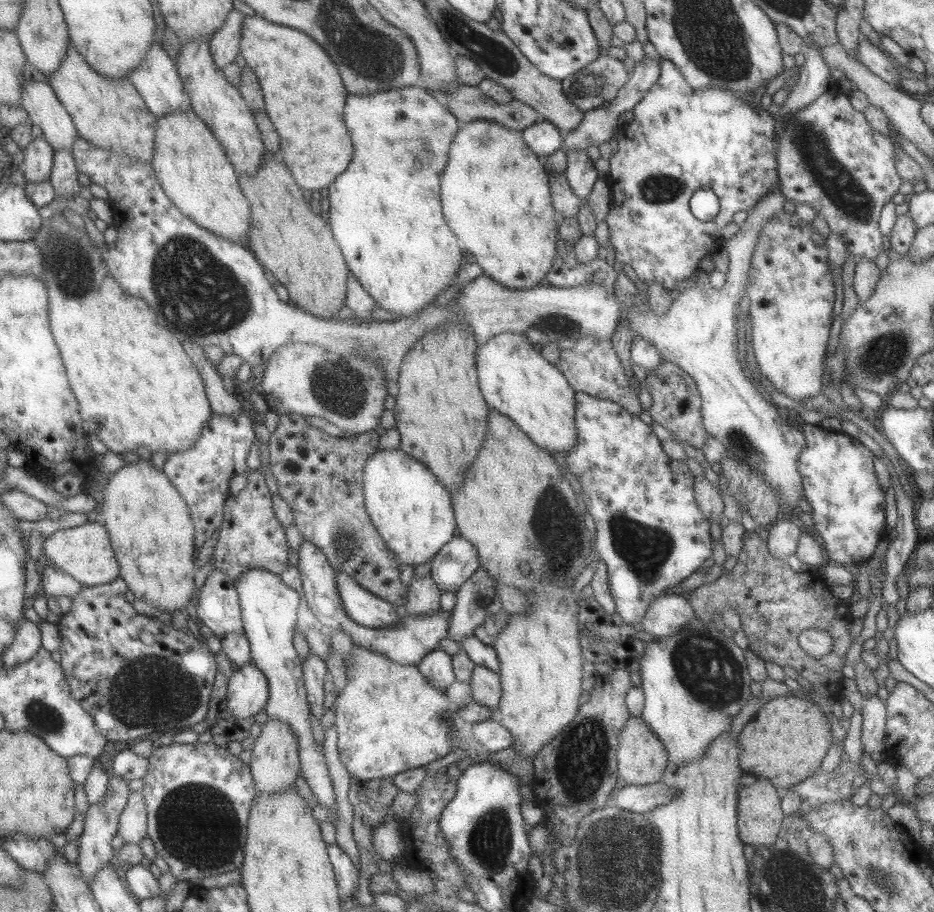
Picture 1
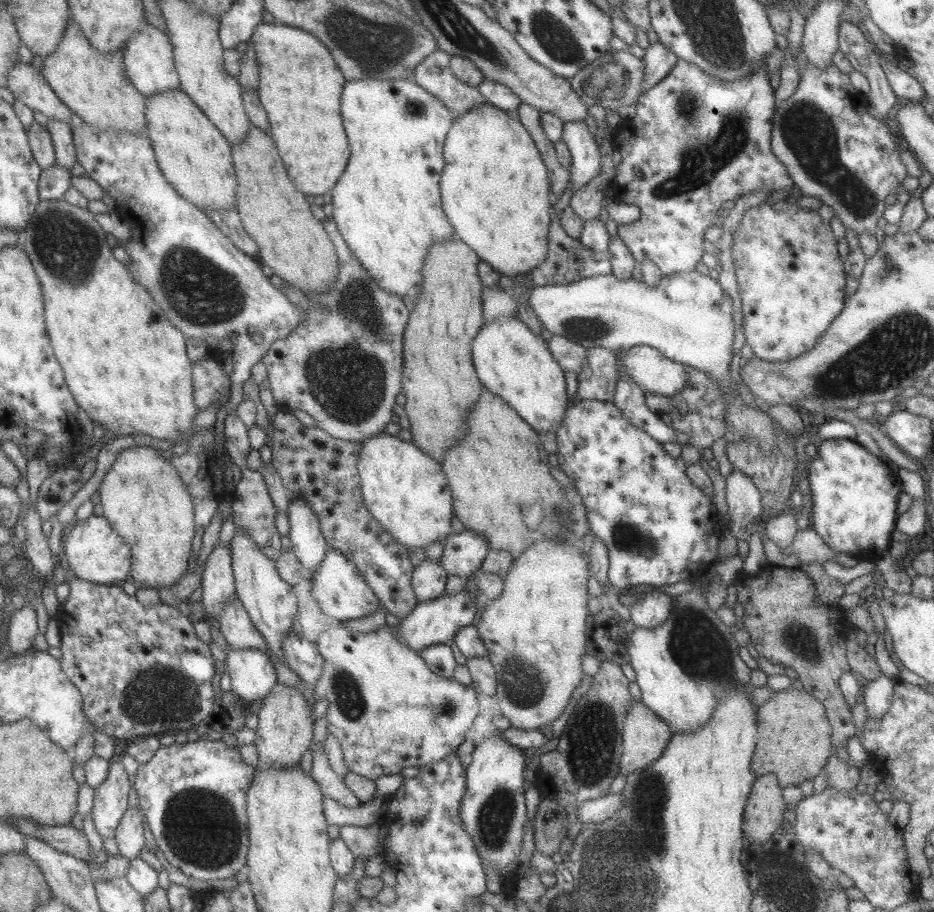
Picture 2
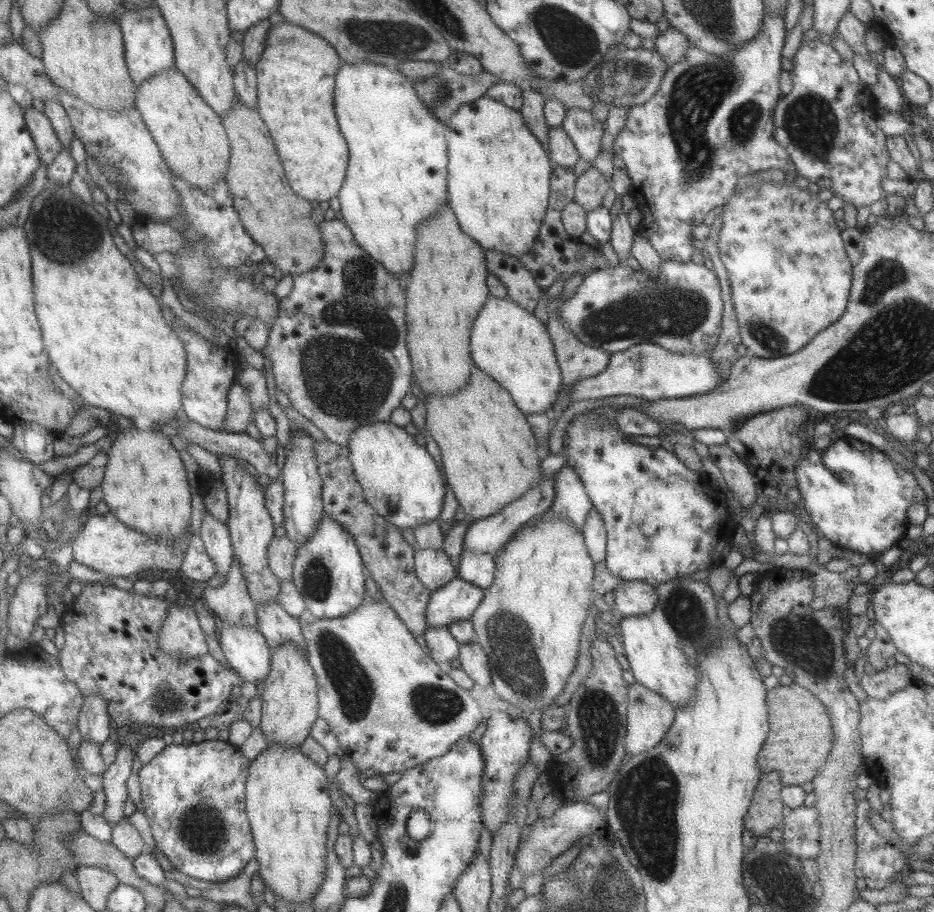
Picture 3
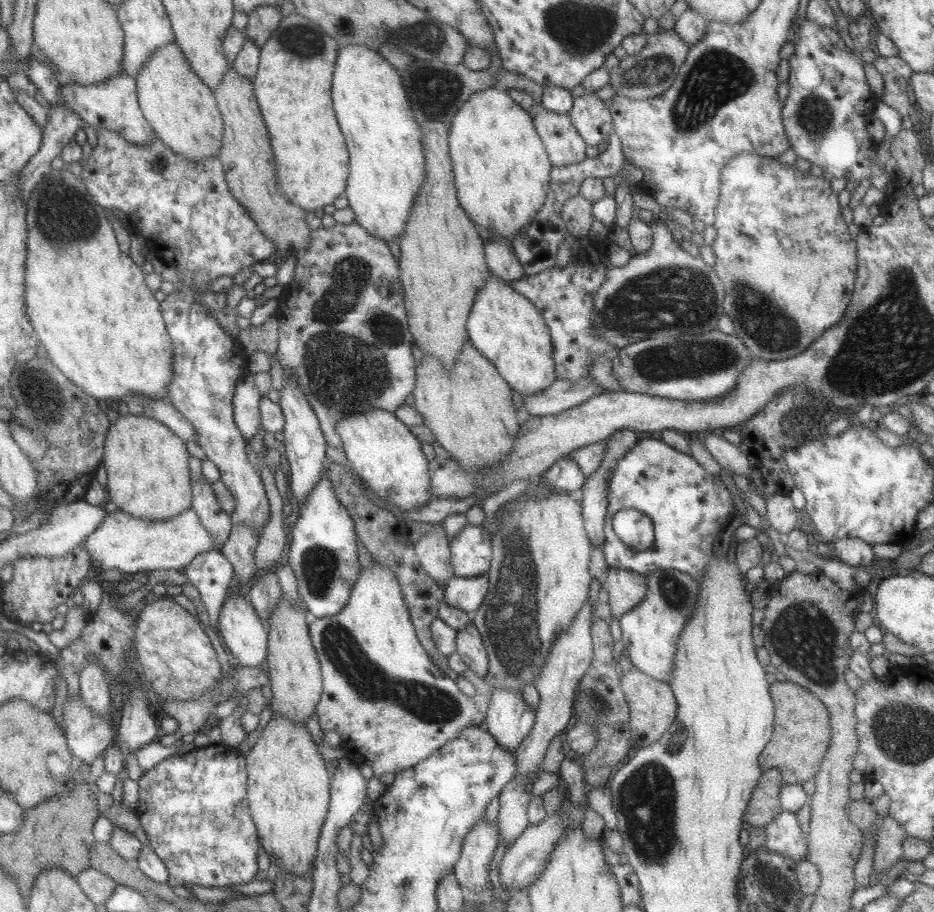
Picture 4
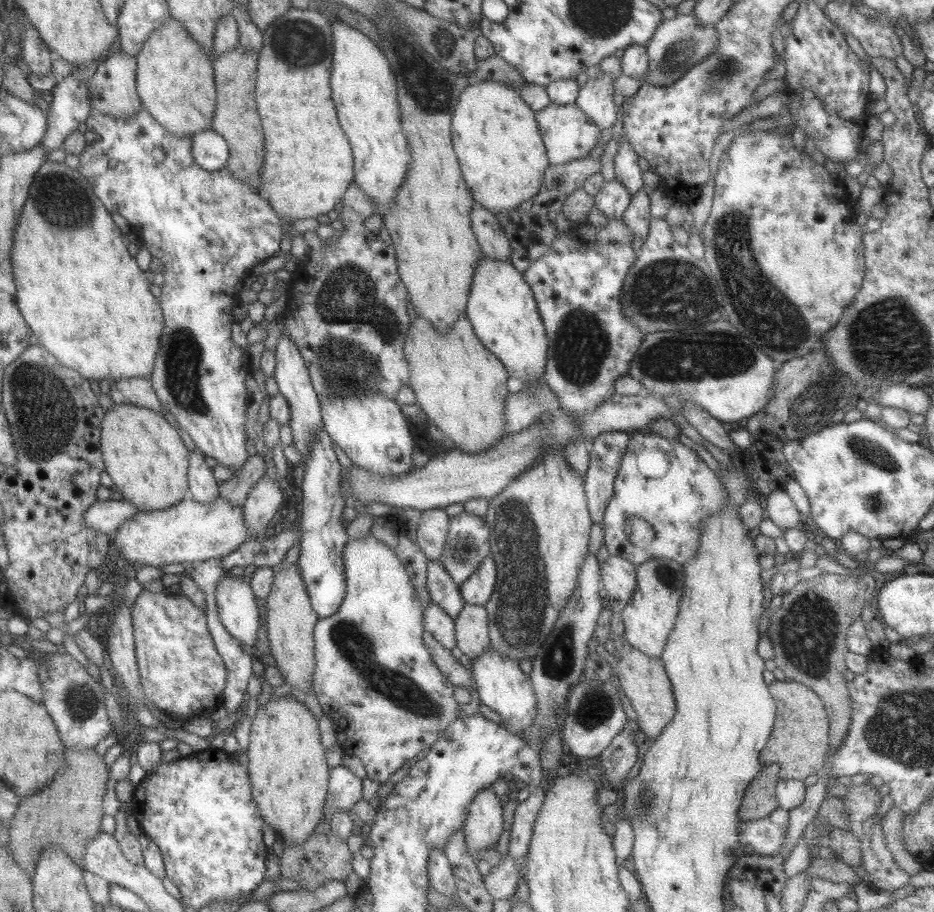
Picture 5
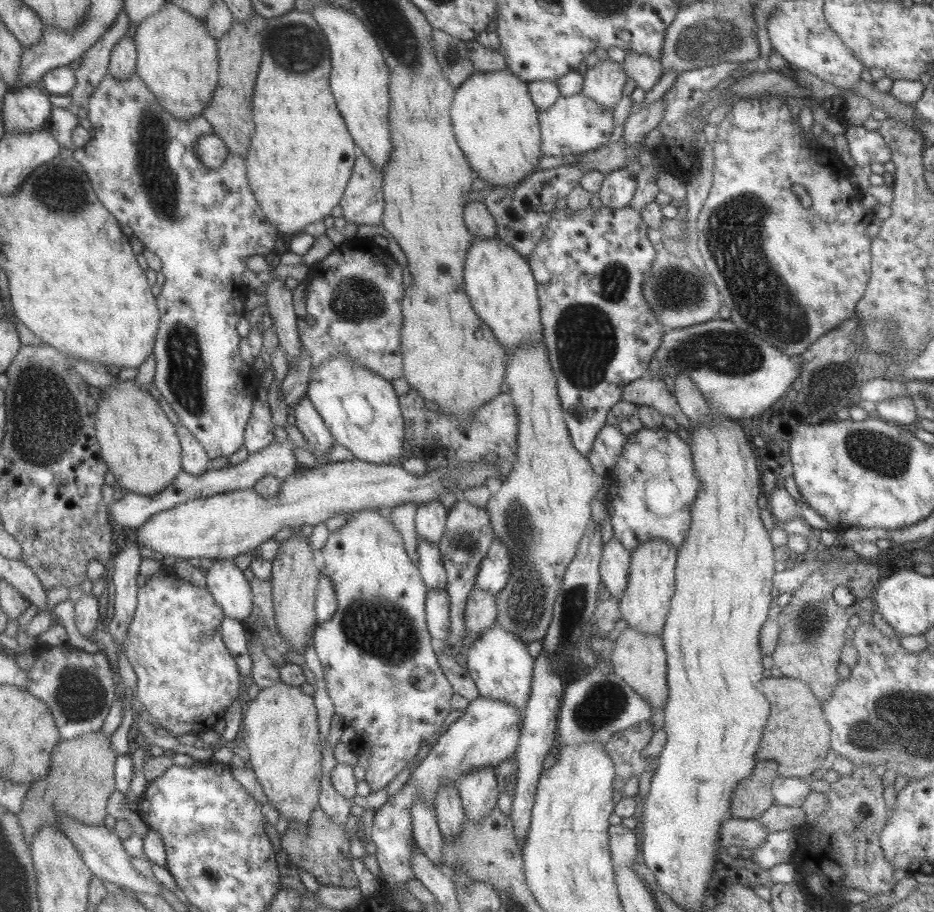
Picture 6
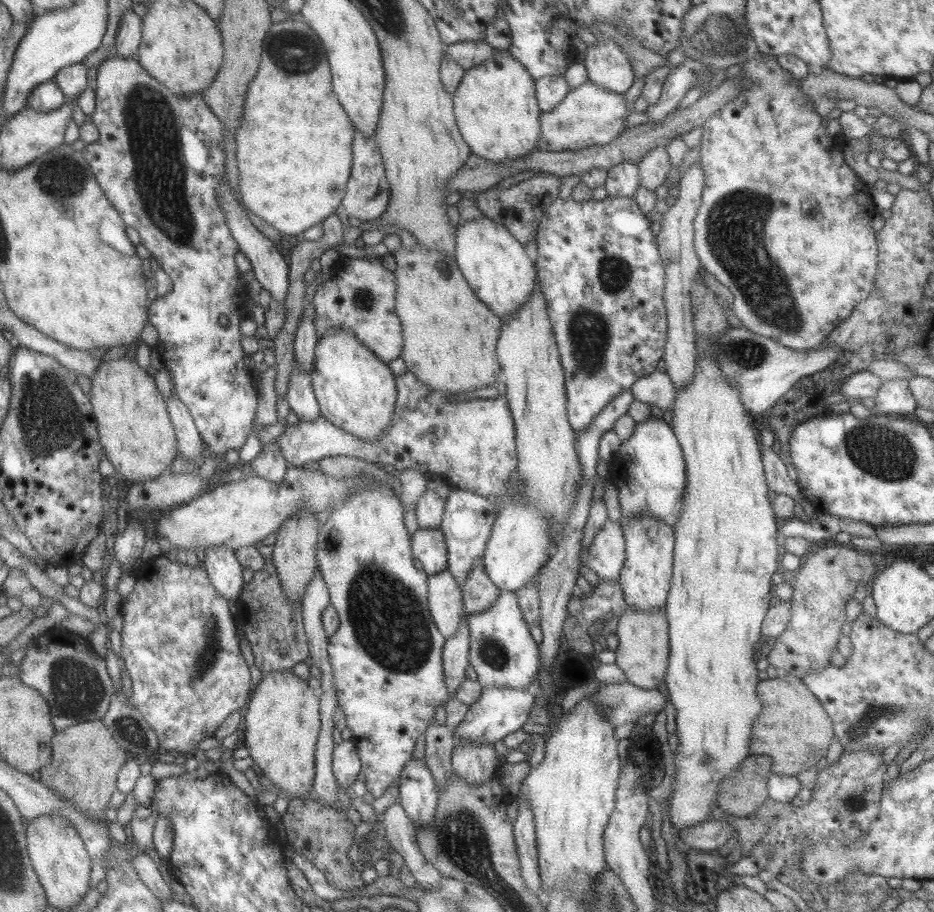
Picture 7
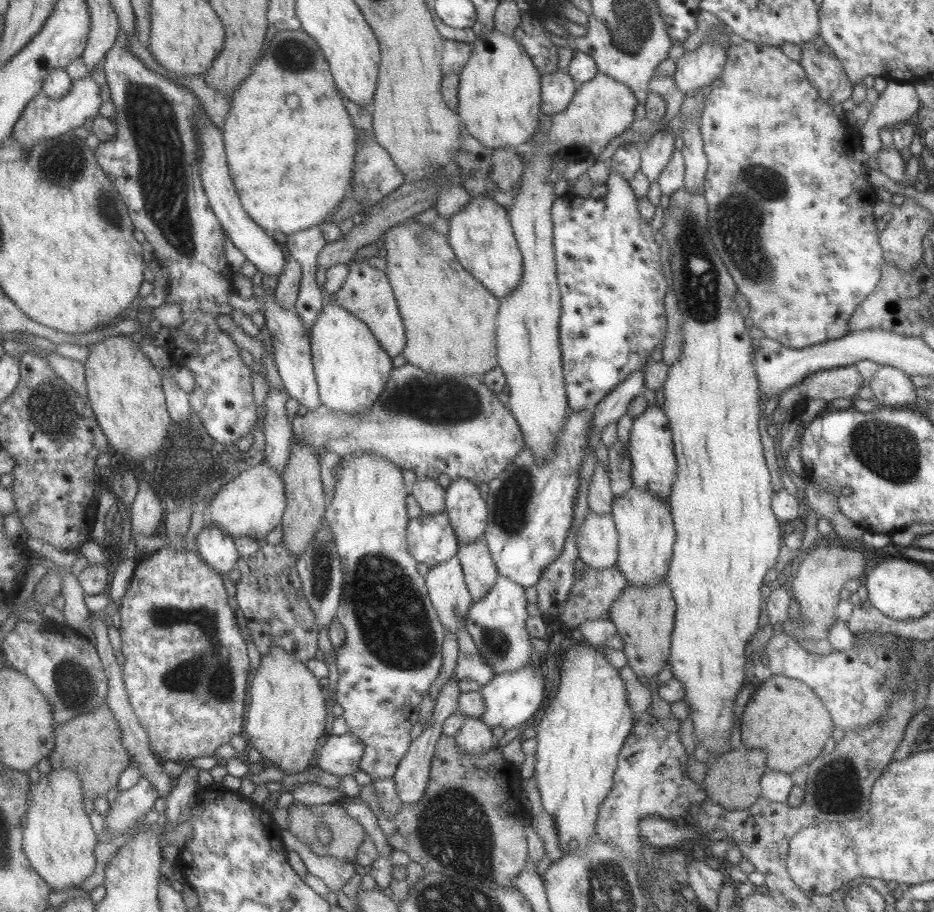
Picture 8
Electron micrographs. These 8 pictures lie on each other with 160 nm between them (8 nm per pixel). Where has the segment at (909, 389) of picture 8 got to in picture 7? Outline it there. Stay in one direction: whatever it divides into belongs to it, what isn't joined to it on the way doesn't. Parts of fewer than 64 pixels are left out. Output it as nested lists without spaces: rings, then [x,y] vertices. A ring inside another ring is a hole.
[[[903,378],[883,380],[873,401],[875,402],[874,415],[912,417],[917,408],[915,399],[908,388],[908,381]]]

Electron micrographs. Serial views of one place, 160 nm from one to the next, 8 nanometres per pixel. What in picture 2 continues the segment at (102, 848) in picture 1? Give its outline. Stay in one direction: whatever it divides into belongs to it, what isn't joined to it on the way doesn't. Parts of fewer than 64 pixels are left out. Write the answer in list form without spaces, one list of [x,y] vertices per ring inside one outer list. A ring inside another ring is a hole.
[[[114,762],[108,766],[105,780],[94,788],[90,813],[93,826],[102,839],[114,838],[119,819],[129,807],[127,792],[132,786],[127,776],[120,762]]]

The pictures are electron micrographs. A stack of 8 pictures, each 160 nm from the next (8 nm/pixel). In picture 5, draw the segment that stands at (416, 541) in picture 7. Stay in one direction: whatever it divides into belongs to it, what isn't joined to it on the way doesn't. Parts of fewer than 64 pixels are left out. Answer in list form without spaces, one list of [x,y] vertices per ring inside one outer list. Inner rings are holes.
[[[438,560],[426,561],[426,589],[431,602],[436,604],[453,620],[458,617],[464,602],[459,594],[458,586]]]

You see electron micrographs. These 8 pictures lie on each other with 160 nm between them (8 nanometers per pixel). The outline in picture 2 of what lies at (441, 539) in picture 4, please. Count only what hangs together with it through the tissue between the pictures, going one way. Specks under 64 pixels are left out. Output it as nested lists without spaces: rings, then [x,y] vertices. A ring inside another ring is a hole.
[[[426,559],[411,573],[411,588],[418,602],[444,595],[446,574],[437,560]]]

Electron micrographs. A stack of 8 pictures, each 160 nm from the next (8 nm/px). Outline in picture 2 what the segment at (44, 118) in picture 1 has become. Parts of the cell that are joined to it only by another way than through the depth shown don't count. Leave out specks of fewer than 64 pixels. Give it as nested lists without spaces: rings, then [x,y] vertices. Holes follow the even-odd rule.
[[[20,63],[13,66],[8,72],[8,86],[12,92],[14,100],[18,100],[32,111],[41,112],[43,116],[47,116],[48,120],[56,120],[57,122],[69,122],[72,112],[57,98],[57,95],[51,90],[46,83],[41,72],[31,67],[29,64]]]

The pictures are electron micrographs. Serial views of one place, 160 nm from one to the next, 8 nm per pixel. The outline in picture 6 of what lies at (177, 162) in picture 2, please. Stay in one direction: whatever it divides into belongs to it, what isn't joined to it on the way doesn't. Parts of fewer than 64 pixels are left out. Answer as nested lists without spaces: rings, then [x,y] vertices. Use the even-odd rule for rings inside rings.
[[[166,2],[153,16],[144,18],[134,32],[133,42],[136,49],[136,75],[153,93],[155,100],[173,118],[187,120],[202,114],[207,102],[217,86],[218,58],[216,41],[209,36],[204,20],[197,20],[181,10],[176,4]]]

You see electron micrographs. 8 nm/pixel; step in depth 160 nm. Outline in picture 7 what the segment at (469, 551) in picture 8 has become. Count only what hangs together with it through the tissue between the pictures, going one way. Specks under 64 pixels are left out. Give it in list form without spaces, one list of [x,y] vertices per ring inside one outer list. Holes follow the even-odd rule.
[[[474,564],[462,584],[462,608],[467,614],[483,612],[494,603],[498,588],[489,580],[481,564]]]

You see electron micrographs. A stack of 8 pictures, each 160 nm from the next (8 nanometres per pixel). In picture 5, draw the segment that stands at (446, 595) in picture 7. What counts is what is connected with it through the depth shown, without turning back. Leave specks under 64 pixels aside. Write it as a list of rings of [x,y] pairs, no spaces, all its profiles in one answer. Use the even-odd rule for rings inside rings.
[[[430,602],[426,606],[426,609],[423,610],[422,619],[424,630],[429,632],[441,646],[444,646],[447,650],[456,646],[454,620],[447,616],[436,604]]]

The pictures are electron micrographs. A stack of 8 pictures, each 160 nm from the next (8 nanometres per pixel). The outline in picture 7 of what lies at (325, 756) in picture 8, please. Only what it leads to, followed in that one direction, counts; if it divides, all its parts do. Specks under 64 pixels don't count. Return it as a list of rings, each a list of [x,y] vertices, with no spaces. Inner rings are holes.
[[[352,739],[341,741],[334,746],[332,752],[332,773],[336,784],[349,787],[357,780],[361,768],[357,747]]]

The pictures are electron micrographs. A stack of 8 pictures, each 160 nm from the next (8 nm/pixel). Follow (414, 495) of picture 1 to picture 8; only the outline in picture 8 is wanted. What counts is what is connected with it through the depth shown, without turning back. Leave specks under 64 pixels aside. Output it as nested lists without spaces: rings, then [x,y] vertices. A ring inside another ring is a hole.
[[[332,300],[324,301],[320,315],[308,334],[312,367],[318,389],[320,405],[329,410],[345,415],[359,415],[367,413],[371,405],[375,404],[387,384],[392,366],[391,357],[379,346],[371,331],[357,317],[351,316],[339,304]]]

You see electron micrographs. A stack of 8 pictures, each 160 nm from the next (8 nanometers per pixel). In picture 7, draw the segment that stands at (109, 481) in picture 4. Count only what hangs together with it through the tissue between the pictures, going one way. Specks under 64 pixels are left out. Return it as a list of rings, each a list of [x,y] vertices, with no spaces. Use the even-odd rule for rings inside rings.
[[[125,357],[103,361],[90,378],[88,397],[99,443],[120,483],[147,482],[166,473],[178,452],[166,402],[161,398],[154,379],[155,375],[149,375],[134,360]]]

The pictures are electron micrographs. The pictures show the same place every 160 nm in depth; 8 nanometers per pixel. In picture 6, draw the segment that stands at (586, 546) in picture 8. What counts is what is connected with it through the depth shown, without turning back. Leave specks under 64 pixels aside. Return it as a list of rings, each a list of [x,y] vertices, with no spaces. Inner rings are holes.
[[[611,538],[602,545],[598,567],[600,582],[607,588],[607,594],[619,599],[628,581],[630,552]]]

